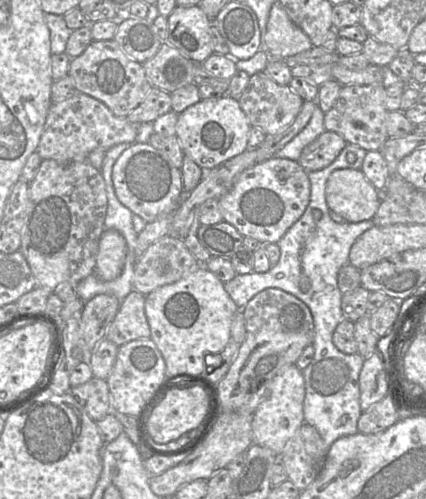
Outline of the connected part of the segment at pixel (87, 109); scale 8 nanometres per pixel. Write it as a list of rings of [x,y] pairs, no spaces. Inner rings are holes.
[[[75,92],[62,101],[52,102],[36,152],[42,160],[52,159],[60,164],[87,160],[95,149],[108,150],[120,143],[134,143],[138,125],[115,116],[101,101]]]

